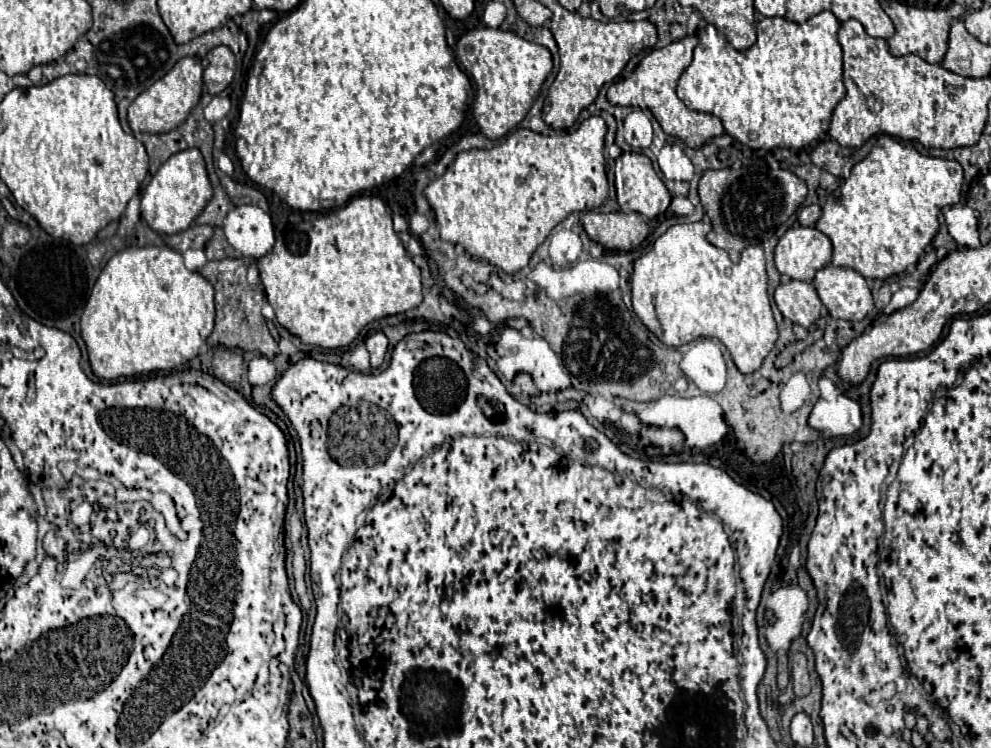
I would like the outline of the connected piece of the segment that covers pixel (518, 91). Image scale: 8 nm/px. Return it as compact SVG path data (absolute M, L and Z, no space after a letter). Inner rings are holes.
M479 28L467 32L457 42L455 54L459 64L477 84L473 114L481 132L491 140L505 136L527 116L545 78L553 70L551 52L545 46L499 28Z

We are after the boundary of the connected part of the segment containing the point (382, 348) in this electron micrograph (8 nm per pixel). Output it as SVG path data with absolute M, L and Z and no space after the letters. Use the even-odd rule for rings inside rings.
M375 332L371 334L367 340L365 340L365 348L371 356L371 366L373 368L379 368L385 360L385 354L387 354L387 336L383 332Z

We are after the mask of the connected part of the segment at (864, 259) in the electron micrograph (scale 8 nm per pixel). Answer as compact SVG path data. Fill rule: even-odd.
M879 136L869 156L855 164L849 180L827 198L823 214L817 220L817 230L829 236L833 244L833 264L859 272L865 278L889 278L907 270L923 254L925 246L935 238L939 230L939 212L945 206L957 204L961 198L963 170L955 160L921 156L915 148L901 144L893 136Z

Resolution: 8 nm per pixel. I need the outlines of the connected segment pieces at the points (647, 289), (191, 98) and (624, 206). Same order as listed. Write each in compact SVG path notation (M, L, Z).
M707 222L693 224L675 224L671 226L653 248L635 260L631 274L631 300L633 310L641 318L641 322L665 344L665 346L683 346L699 336L721 340L735 366L741 374L755 372L765 356L773 350L777 340L777 326L771 312L771 302L767 294L767 272L765 272L765 256L761 246L749 246L743 250L737 264L733 264L725 250L715 248L707 242Z
M197 56L181 58L163 78L159 78L151 88L141 92L133 104L129 106L129 126L137 132L149 132L149 134L161 134L175 130L191 112L193 106L197 106L201 92L203 92L203 64Z
M623 152L615 160L615 188L619 210L621 212L639 212L645 218L655 218L663 214L672 200L663 180L653 170L651 160L645 154L637 154L637 152Z

